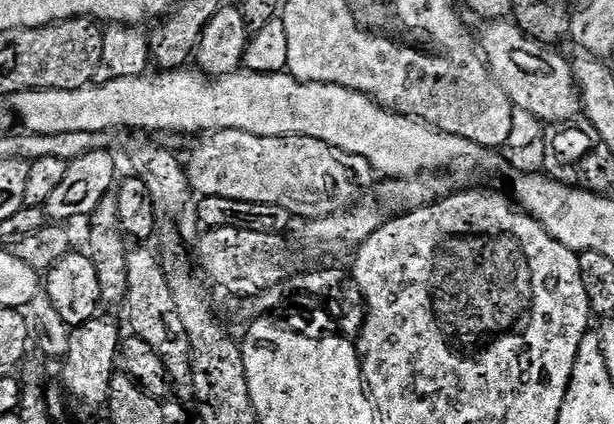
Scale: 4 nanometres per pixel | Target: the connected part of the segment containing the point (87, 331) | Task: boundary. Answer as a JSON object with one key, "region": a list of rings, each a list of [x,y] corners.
{"region":[[[105,313],[98,314],[96,319],[70,330],[69,348],[63,357],[65,368],[61,371],[61,379],[75,402],[82,403],[85,407],[101,408],[108,404],[111,377],[117,367],[118,350],[117,323],[113,319],[108,319]]]}

